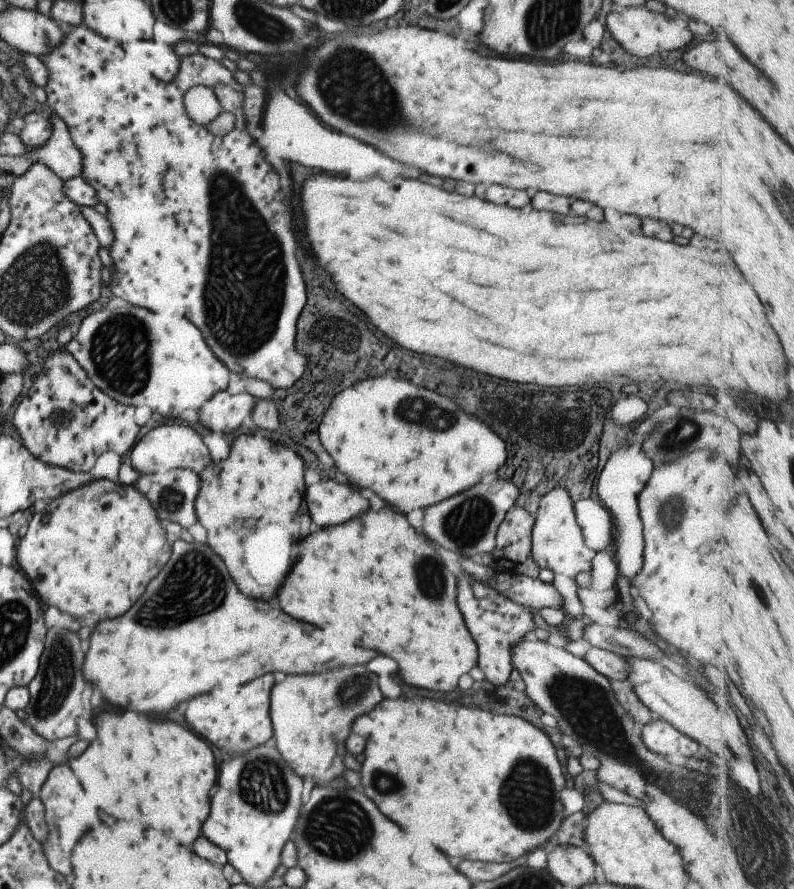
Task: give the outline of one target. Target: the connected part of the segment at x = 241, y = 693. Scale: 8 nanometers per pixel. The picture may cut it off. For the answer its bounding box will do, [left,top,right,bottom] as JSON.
[186,674,276,756]

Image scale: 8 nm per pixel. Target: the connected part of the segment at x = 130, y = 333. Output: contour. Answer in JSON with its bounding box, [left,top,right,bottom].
[66,302,230,418]

